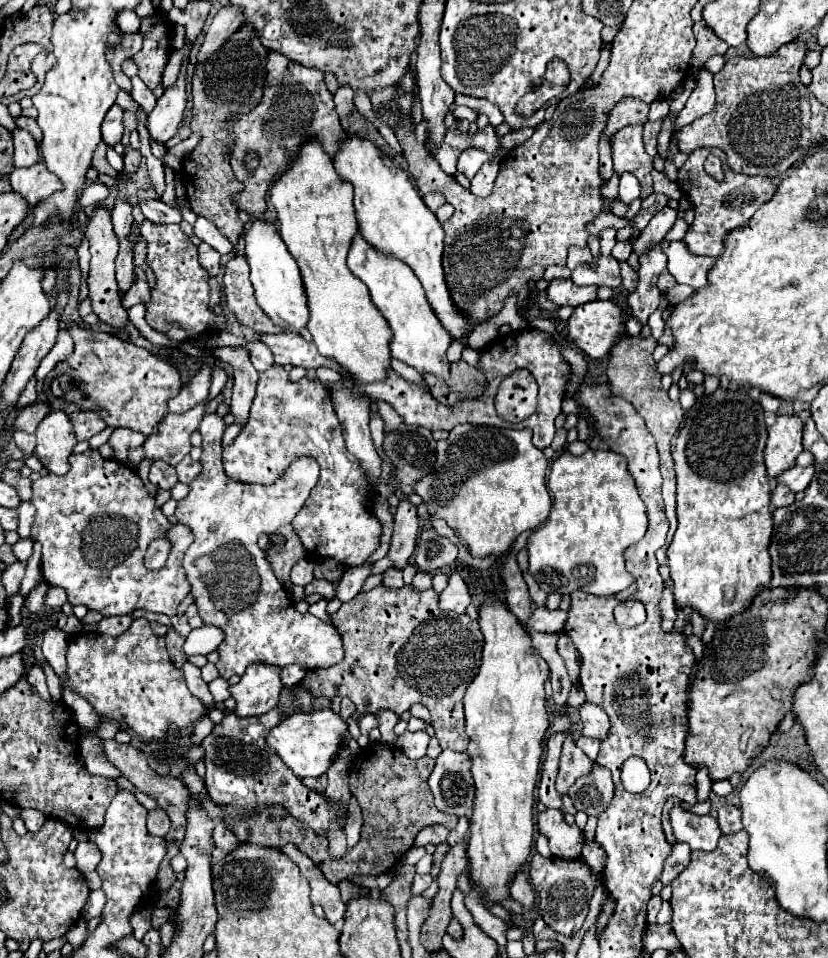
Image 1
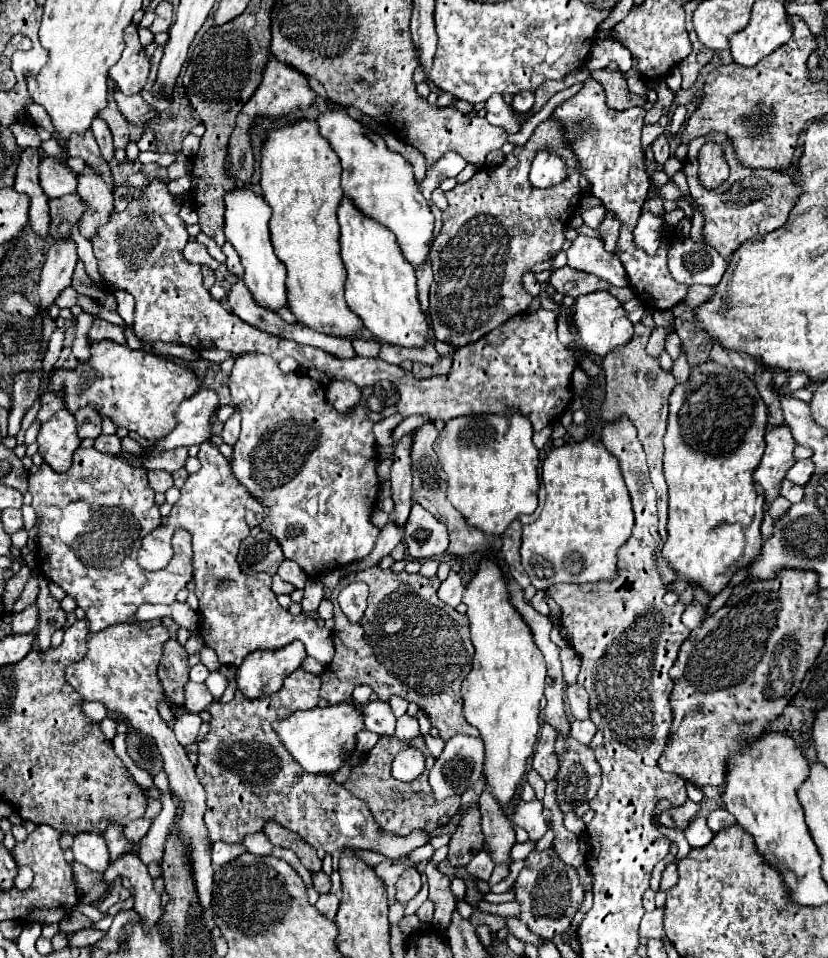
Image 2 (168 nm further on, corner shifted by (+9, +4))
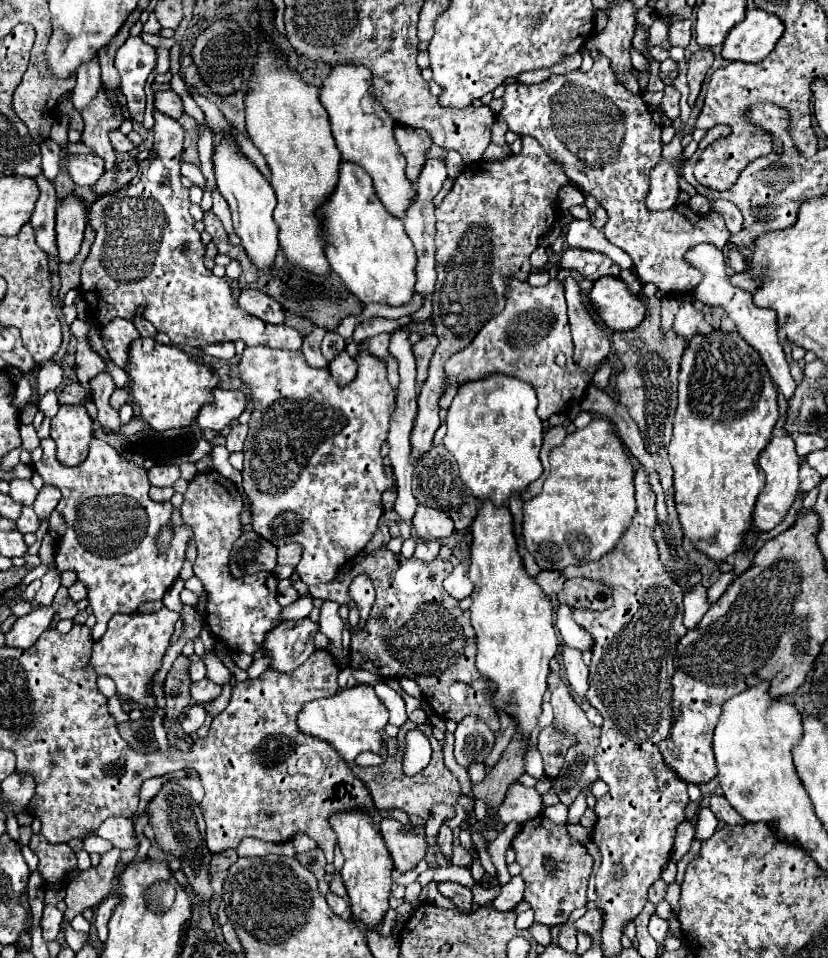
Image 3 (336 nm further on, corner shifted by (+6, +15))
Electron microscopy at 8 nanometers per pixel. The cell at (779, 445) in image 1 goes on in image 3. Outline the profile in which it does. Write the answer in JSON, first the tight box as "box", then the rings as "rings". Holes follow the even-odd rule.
{"box":[753,434,801,532],"rings":[[[789,434],[771,438],[767,448],[761,452],[759,466],[767,474],[767,484],[765,484],[765,490],[761,492],[761,496],[757,500],[757,506],[755,506],[755,512],[753,512],[753,532],[757,532],[757,530],[767,532],[767,530],[775,528],[785,518],[789,508],[793,506],[793,500],[795,500],[797,492],[799,492],[799,482],[797,482],[799,462],[801,460],[799,460],[799,456],[795,452],[795,442],[793,442],[793,438]]]}

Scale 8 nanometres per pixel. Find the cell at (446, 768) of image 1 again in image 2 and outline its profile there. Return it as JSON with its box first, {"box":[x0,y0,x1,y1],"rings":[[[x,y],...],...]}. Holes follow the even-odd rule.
{"box":[430,735,484,801],"rings":[[[454,735],[444,753],[436,759],[430,771],[430,785],[434,797],[440,801],[452,795],[462,795],[472,787],[484,767],[484,743],[480,737]]]}

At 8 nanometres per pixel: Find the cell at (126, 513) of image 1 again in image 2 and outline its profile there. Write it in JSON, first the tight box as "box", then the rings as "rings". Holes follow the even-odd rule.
{"box":[28,447,192,633],"rings":[[[80,447],[70,471],[56,473],[50,465],[42,463],[28,481],[28,491],[34,497],[32,507],[40,521],[38,569],[78,601],[78,607],[86,611],[90,633],[118,623],[138,623],[136,611],[144,603],[170,605],[176,601],[176,593],[192,577],[188,531],[178,529],[174,533],[176,555],[166,569],[150,573],[136,563],[142,539],[162,519],[146,471],[130,467],[116,455],[100,453],[94,447]]]}

